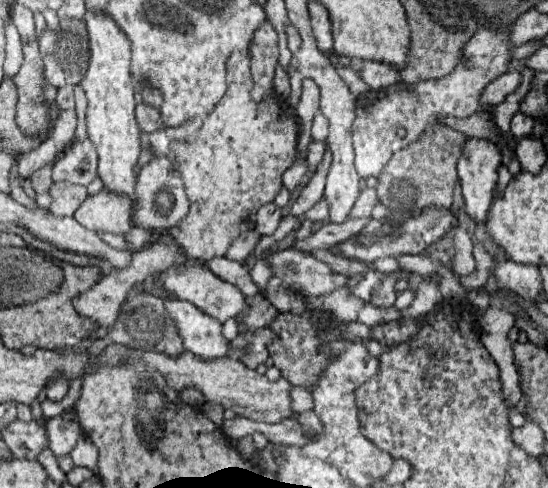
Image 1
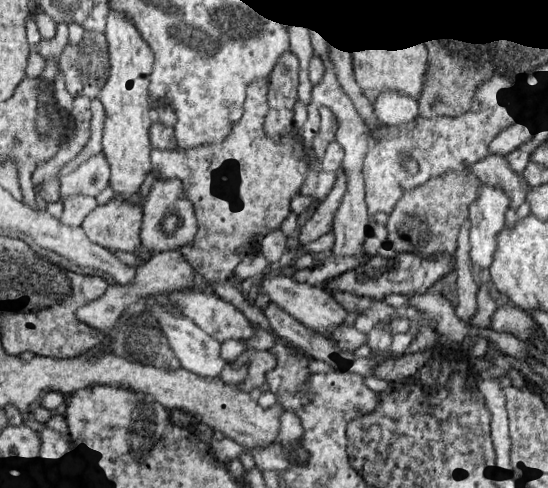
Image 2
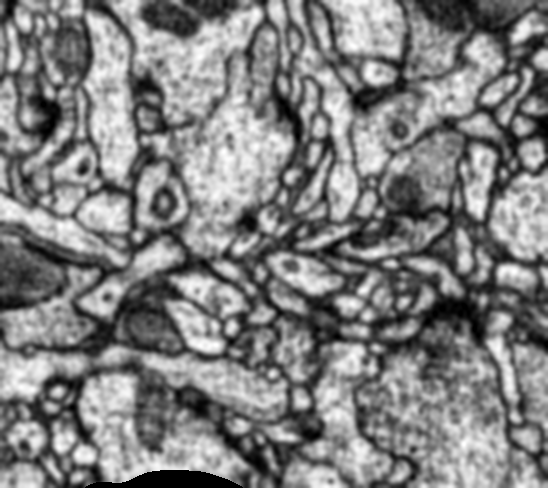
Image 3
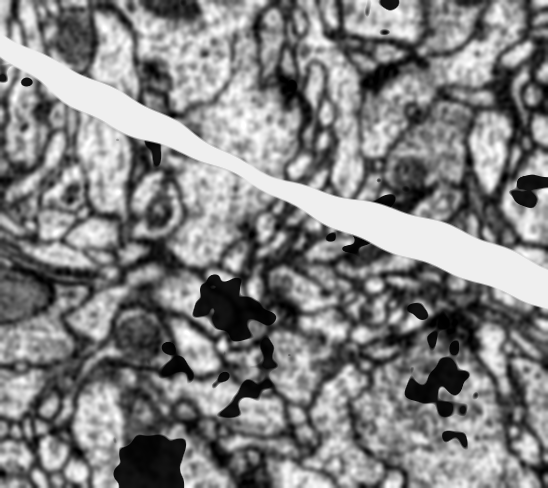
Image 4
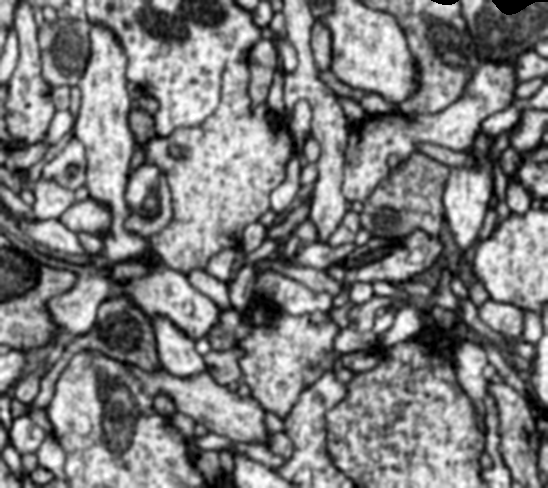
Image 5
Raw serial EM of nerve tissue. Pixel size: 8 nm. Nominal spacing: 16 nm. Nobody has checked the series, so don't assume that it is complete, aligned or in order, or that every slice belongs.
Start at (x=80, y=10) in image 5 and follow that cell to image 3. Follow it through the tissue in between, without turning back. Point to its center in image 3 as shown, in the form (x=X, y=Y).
(x=74, y=9)

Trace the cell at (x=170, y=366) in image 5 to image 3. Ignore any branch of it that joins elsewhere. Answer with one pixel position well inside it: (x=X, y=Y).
(x=201, y=333)

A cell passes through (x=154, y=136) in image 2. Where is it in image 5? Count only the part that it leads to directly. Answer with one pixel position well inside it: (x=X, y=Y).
(x=143, y=125)

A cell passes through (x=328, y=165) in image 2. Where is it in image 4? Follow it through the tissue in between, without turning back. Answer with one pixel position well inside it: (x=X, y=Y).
(x=326, y=117)

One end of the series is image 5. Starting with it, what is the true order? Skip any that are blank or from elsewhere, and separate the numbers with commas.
5, 4, 1, 3, 2

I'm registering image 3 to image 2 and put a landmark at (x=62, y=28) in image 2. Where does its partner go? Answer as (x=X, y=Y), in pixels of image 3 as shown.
(x=39, y=19)

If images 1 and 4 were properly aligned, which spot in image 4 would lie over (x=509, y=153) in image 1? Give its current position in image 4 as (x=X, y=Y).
(x=521, y=125)

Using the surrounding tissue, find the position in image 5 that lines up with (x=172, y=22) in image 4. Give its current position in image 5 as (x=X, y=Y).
(x=165, y=46)

